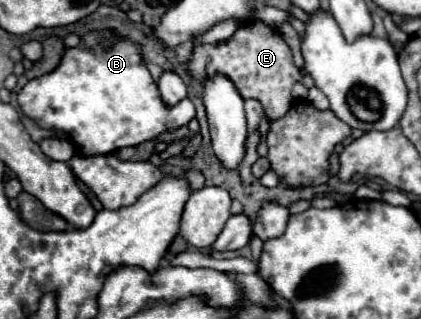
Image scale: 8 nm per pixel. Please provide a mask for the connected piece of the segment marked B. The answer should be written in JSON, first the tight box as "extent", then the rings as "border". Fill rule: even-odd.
{"extent":[17,32,195,156],"border":[[[87,32],[81,36],[81,44],[75,48],[65,48],[61,62],[49,74],[29,80],[23,90],[17,94],[17,102],[23,108],[23,114],[35,122],[39,128],[65,132],[75,152],[81,156],[97,156],[97,154],[113,154],[125,146],[137,146],[147,140],[155,140],[157,132],[167,132],[185,126],[195,118],[195,106],[189,98],[183,98],[175,106],[157,104],[157,84],[153,82],[141,54],[141,46],[131,38],[119,38],[111,32]]]}

